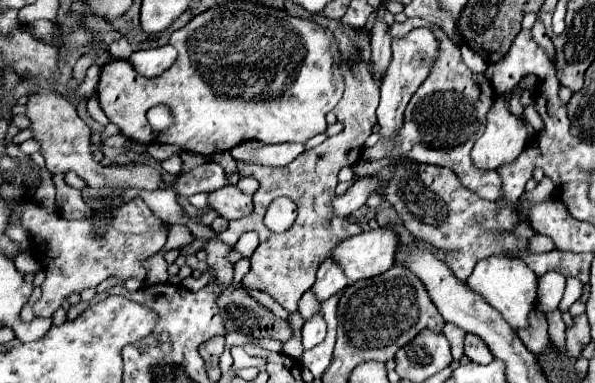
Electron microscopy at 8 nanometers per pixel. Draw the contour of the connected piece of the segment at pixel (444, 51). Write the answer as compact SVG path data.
M407 19L403 23L393 23L389 25L389 35L405 35L415 27L427 27L433 31L435 39L439 41L439 53L435 59L435 65L429 73L429 77L421 83L421 87L415 91L407 105L405 113L405 123L395 139L395 143L377 143L371 149L363 151L365 159L383 159L383 157L397 157L405 155L411 157L413 161L419 163L431 163L431 165L441 165L449 167L451 171L457 173L461 183L469 187L473 193L481 195L487 201L499 201L503 197L501 193L501 177L497 173L485 173L477 171L471 163L471 149L475 141L483 135L485 123L487 123L487 113L495 101L495 89L491 81L481 75L473 73L461 59L459 47L451 43L451 39L441 31L441 27L425 21L425 19Z

